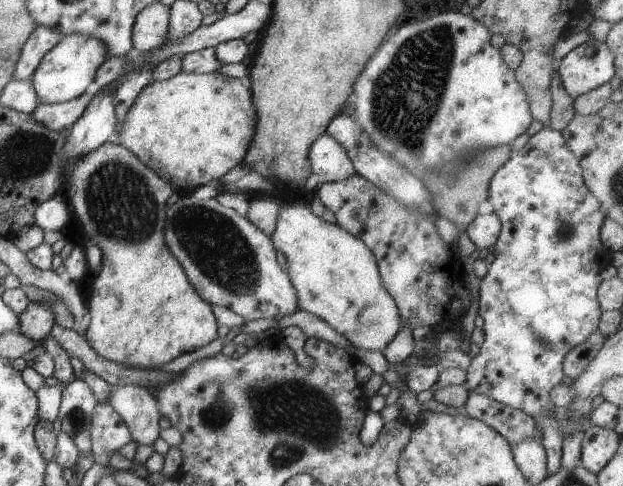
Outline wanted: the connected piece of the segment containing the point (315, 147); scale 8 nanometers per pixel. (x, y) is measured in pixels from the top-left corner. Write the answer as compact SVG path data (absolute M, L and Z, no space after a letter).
M325 132L309 146L307 161L311 173L320 177L318 187L347 179L356 173L349 157L345 155L345 149L333 137L325 135Z

